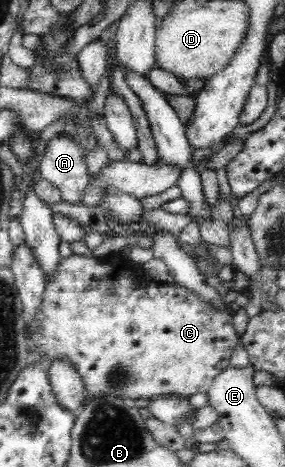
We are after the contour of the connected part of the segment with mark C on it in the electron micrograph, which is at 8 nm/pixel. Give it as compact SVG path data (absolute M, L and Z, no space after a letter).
M120 252L110 253L104 257L94 257L94 255L84 256L72 253L66 258L61 257L54 272L44 280L44 292L42 292L42 302L38 310L34 312L32 320L25 322L25 329L30 336L30 343L35 345L35 354L41 357L40 362L48 366L54 359L66 359L76 370L76 373L83 380L85 395L92 399L97 396L114 395L124 399L128 403L139 399L154 399L158 395L172 395L189 398L196 392L207 393L218 374L222 374L226 368L230 368L230 360L236 347L241 343L239 336L234 329L233 308L216 308L213 304L203 300L193 290L188 290L180 285L157 284L149 282L145 277L138 277L140 265L132 263L123 257Z

